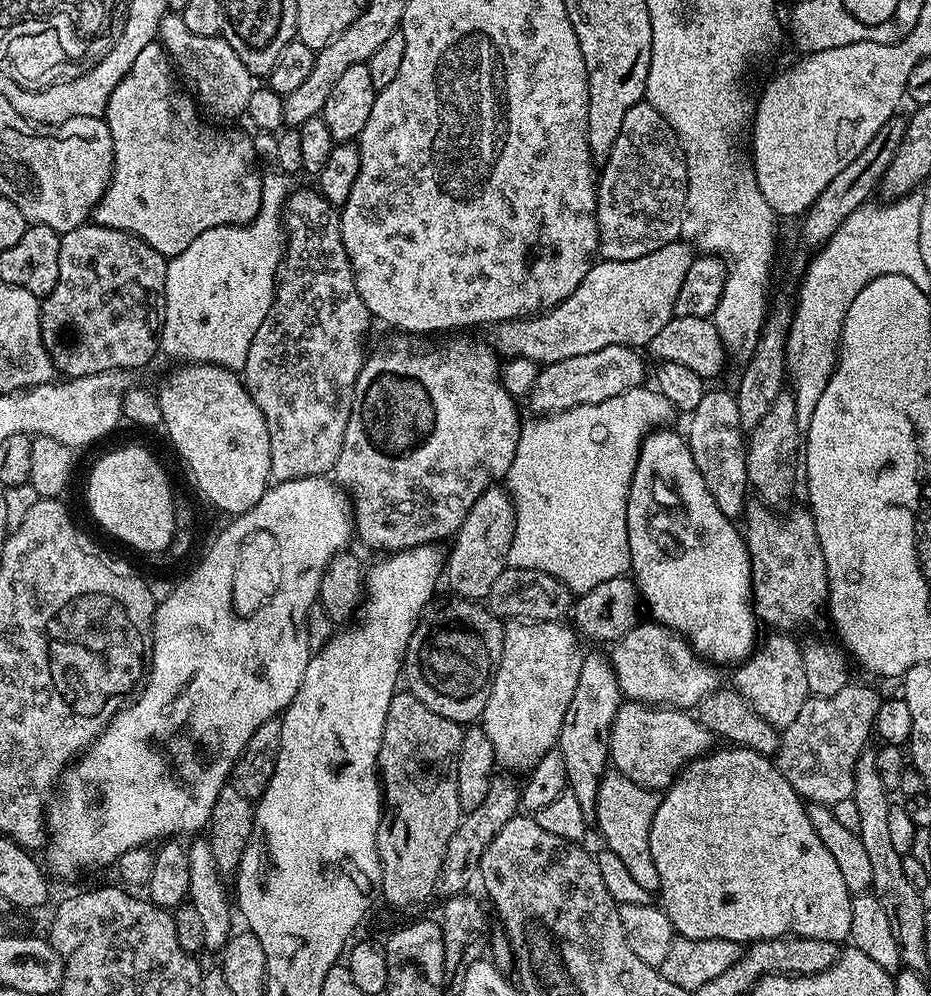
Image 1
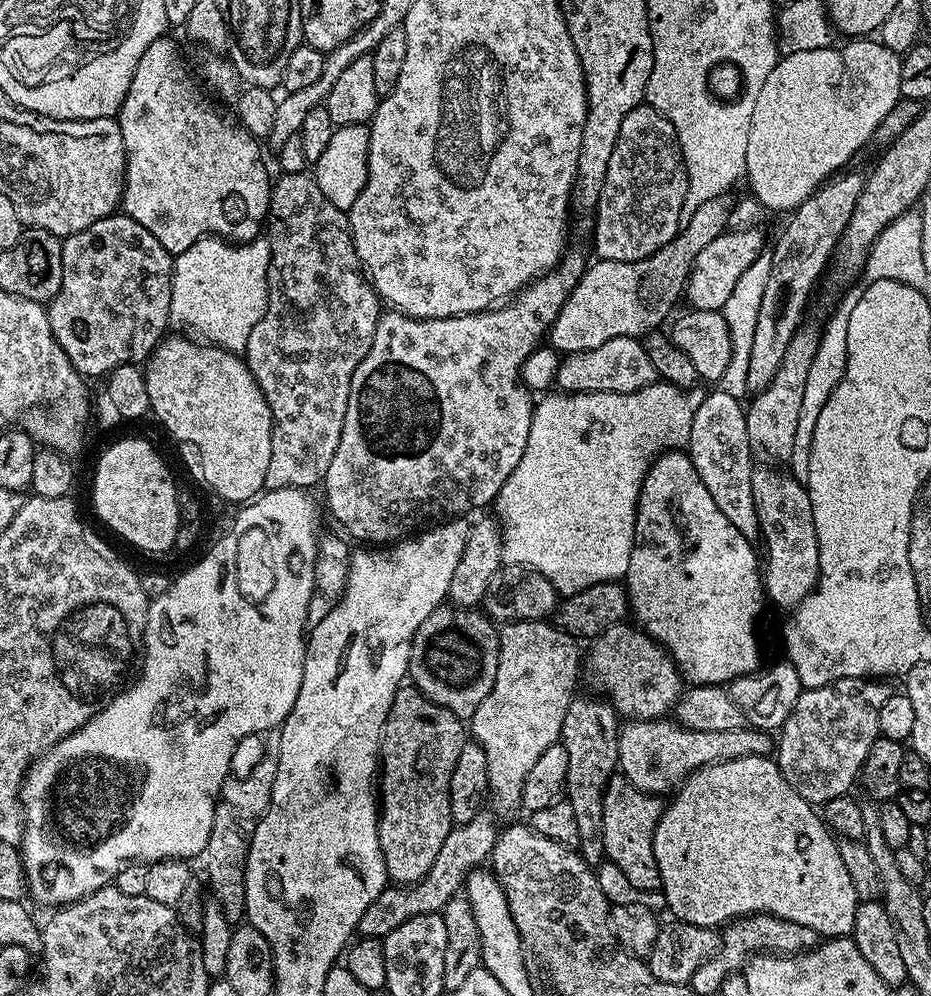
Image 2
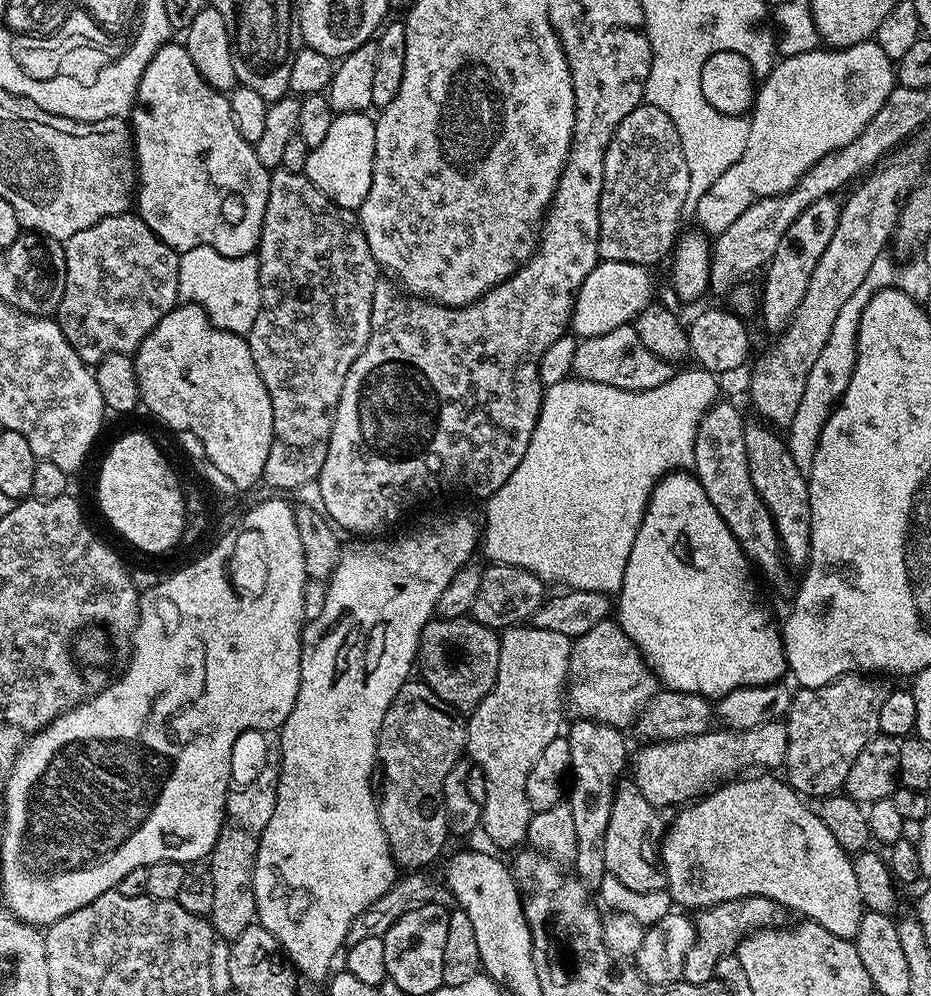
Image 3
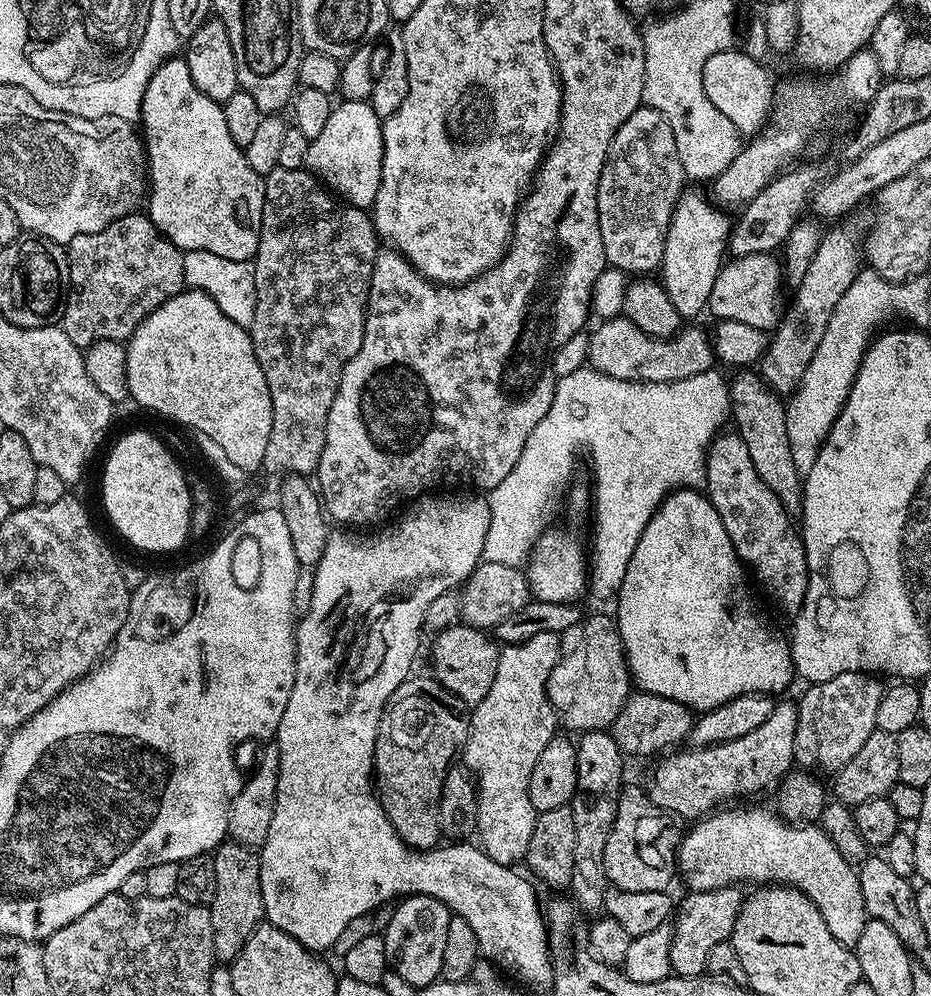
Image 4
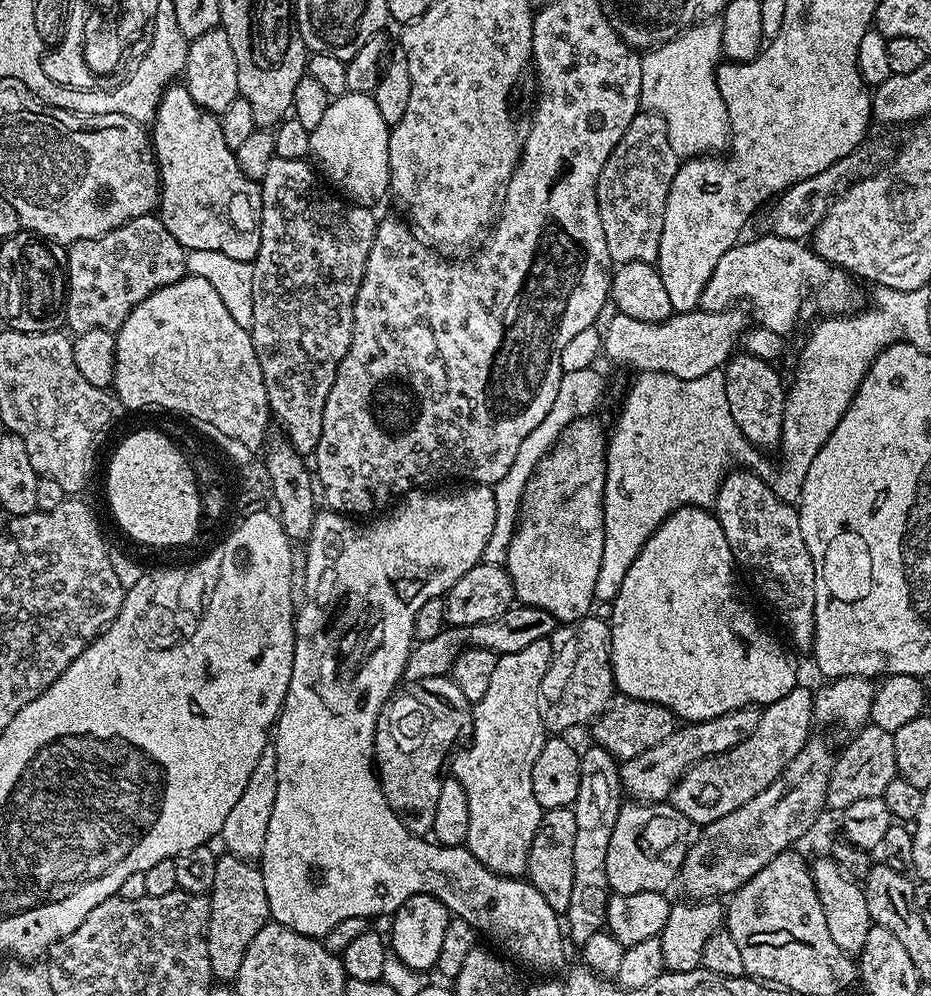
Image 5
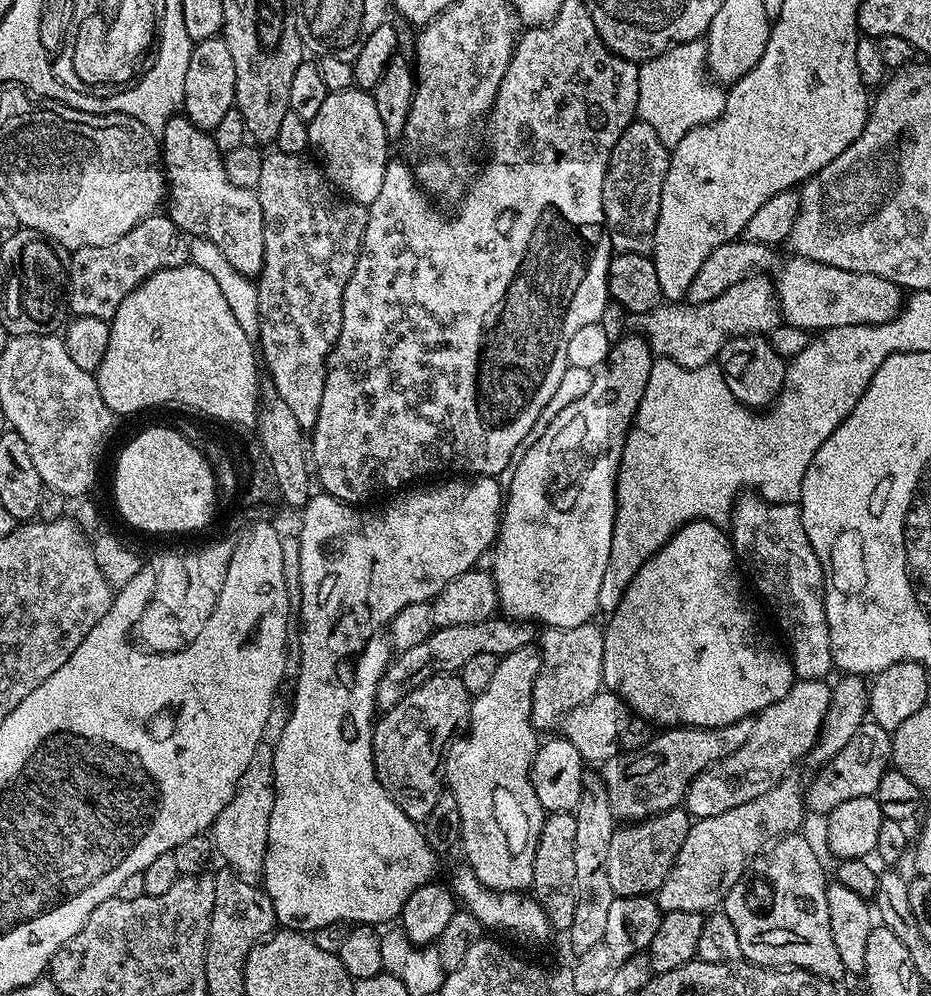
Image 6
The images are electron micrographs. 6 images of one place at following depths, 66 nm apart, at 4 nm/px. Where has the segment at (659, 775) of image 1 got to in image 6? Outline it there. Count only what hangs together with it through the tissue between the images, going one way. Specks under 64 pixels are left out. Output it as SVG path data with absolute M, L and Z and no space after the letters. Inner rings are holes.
M797 679L786 698L774 702L755 717L754 734L750 734L750 742L746 742L742 750L734 750L730 758L714 762L690 782L683 802L688 815L696 820L714 818L726 814L726 810L734 810L734 806L742 806L742 802L750 802L750 798L766 794L766 790L793 771L792 767L799 760L807 757L808 751L820 739L831 703L832 694L824 680Z

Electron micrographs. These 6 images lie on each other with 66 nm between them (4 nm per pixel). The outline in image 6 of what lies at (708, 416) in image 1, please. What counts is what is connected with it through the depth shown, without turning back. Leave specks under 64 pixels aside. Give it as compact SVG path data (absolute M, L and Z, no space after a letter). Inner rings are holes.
M741 494L736 497L730 513L730 543L732 551L741 563L748 566L757 586L764 588L764 596L776 608L776 618L792 643L790 659L797 677L802 680L824 680L828 671L833 671L830 634L824 609L824 567L818 554L810 546L800 509L795 503L774 504L759 494Z

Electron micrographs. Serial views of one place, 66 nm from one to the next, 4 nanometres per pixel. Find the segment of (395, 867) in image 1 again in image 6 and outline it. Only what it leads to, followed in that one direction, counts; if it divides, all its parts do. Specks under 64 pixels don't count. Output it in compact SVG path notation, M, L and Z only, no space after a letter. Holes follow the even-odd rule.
M459 675L435 676L410 690L402 702L387 709L372 730L372 761L376 777L406 818L422 822L445 791L444 755L458 734L468 731L473 697Z

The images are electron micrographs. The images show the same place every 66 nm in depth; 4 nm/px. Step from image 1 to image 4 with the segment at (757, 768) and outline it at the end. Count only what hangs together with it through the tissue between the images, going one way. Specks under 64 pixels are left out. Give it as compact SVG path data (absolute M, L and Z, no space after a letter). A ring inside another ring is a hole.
M724 806L719 810L695 821L685 831L684 839L680 842L680 851L678 853L678 872L689 885L687 886L693 892L713 892L716 888L727 888L729 886L744 886L747 880L753 880L756 886L780 886L788 885L796 888L802 894L806 894L806 898L810 898L810 902L814 902L814 906L818 906L818 910L822 914L822 919L826 922L826 927L830 929L830 934L834 934L834 938L838 938L838 942L849 946L855 946L858 938L862 938L862 930L869 922L868 911L862 902L862 886L860 885L860 877L857 869L853 865L848 864L845 858L842 858L834 843L820 826L812 822L789 822L783 819L779 811L768 808L732 808L736 806Z

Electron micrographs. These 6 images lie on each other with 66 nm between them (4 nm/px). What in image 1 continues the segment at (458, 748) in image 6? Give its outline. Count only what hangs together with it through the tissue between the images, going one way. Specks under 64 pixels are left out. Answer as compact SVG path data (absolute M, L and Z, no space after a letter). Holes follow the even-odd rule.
M510 620L504 624L502 658L496 667L490 698L482 717L484 733L494 746L496 763L501 769L512 774L527 774L551 748L557 747L562 718L566 718L566 706L570 706L570 698L574 698L574 690L578 687L578 674L582 671L585 649L580 648L580 644L582 645L581 637L564 622Z

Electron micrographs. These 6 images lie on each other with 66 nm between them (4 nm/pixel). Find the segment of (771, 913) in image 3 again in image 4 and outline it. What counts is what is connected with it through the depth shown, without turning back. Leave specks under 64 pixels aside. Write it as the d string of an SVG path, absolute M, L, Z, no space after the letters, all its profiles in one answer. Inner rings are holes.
M739 887L716 888L713 892L689 891L674 908L671 921L672 941L670 942L670 966L677 976L699 976L708 967L710 950L725 943L734 930L740 908L746 899Z

